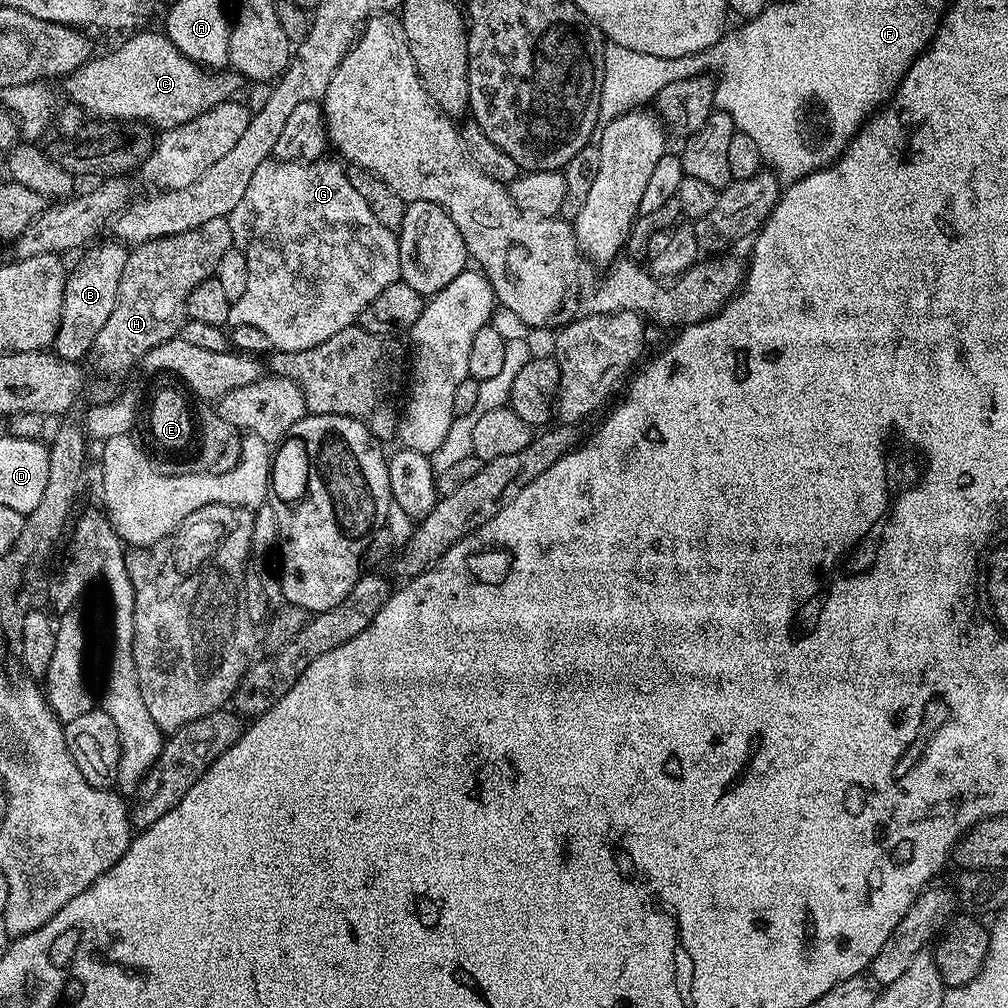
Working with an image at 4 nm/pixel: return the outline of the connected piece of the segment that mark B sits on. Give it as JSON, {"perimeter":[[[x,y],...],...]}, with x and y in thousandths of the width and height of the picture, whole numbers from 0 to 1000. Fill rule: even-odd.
{"perimeter":[[[118,240],[110,241],[99,242],[92,250],[84,249],[83,259],[72,270],[70,267],[66,271],[62,315],[54,342],[55,352],[61,357],[82,358],[82,353],[84,356],[90,350],[93,335],[97,335],[97,327],[101,327],[105,315],[109,315],[113,308],[113,300],[117,296],[117,280],[121,280],[121,268],[125,268],[128,247]]]}

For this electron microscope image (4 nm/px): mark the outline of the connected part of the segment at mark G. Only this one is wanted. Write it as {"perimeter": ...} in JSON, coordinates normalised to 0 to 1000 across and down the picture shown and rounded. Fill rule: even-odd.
{"perimeter":[[[268,157],[264,161],[260,161],[260,165],[256,165],[256,169],[252,169],[252,173],[248,176],[248,185],[244,185],[244,192],[240,192],[236,204],[232,204],[230,211],[224,215],[228,220],[231,243],[244,256],[244,268],[246,269],[244,292],[240,292],[240,296],[230,299],[226,321],[230,323],[247,321],[252,323],[252,327],[260,327],[260,331],[264,331],[264,335],[268,335],[270,345],[275,349],[308,347],[312,343],[323,339],[323,335],[331,335],[331,331],[335,331],[335,327],[350,324],[356,318],[359,308],[363,308],[363,304],[367,304],[367,300],[371,300],[371,296],[375,296],[375,292],[379,292],[379,288],[383,288],[383,284],[387,284],[392,278],[397,277],[397,239],[394,231],[390,227],[379,224],[379,220],[375,220],[375,216],[371,216],[371,208],[367,208],[367,204],[363,204],[359,192],[355,192],[355,188],[351,188],[351,185],[347,185],[345,167],[336,158],[333,158],[334,160],[325,158],[318,157],[306,162],[298,162],[296,159]]]}

